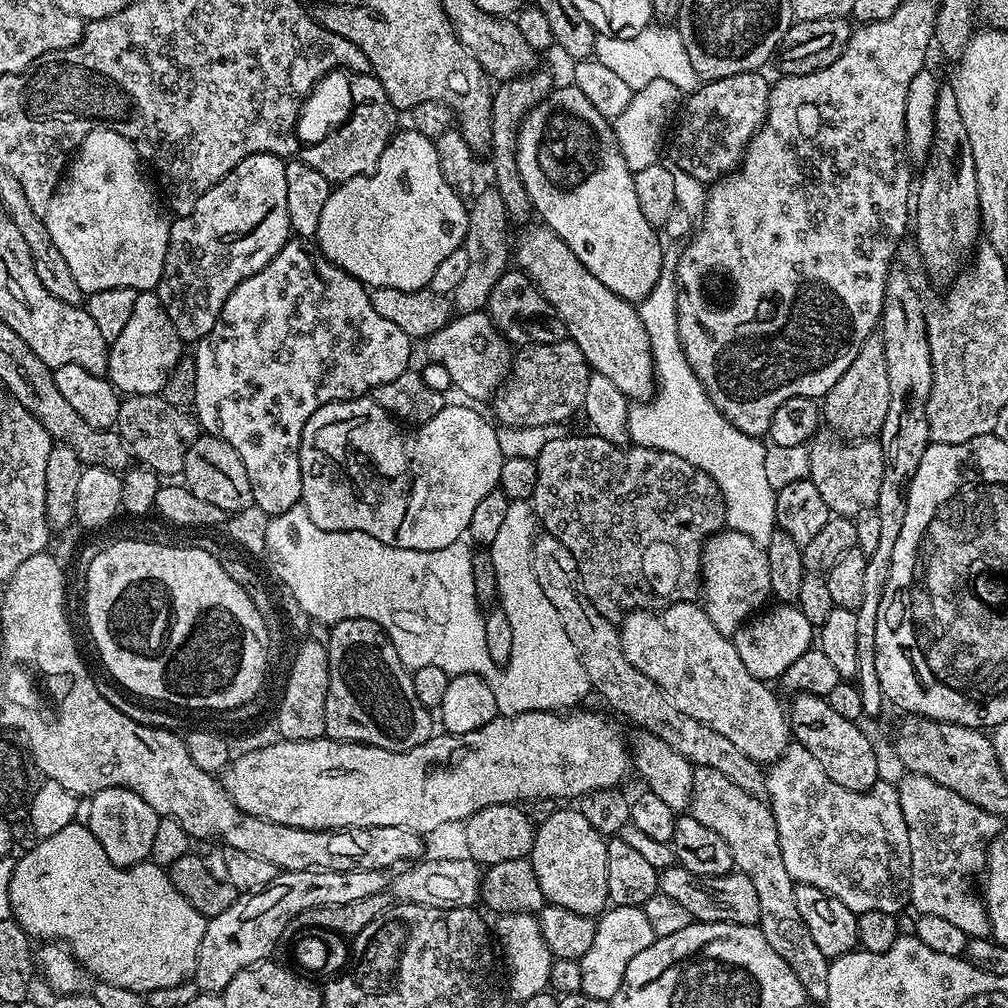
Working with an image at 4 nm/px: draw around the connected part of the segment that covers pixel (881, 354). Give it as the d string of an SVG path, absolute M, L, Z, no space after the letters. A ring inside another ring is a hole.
M869 338L858 350L858 358L850 362L846 374L830 386L822 398L822 420L837 437L850 440L866 440L879 437L886 422L886 410L890 410L890 378L886 378L886 352L884 342Z

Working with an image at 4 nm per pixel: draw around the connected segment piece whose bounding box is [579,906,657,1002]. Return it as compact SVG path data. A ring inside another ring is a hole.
M612 906L601 912L596 920L594 942L579 960L582 970L580 991L590 994L590 998L611 1002L614 994L618 994L618 986L622 986L622 978L626 978L626 966L630 966L630 961L642 954L642 950L646 950L646 946L654 943L656 938L643 907Z

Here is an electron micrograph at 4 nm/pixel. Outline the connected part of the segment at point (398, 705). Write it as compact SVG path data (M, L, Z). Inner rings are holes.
M350 618L333 624L329 632L332 633L326 636L326 647L328 649L328 665L330 666L330 682L326 690L326 730L324 736L329 740L345 740L351 744L378 746L382 750L390 750L391 752L409 752L414 746L422 746L422 742L426 742L434 734L434 716L429 708L422 706L422 702L418 702L418 694L414 694L412 672L402 666L388 635L374 621L362 618Z

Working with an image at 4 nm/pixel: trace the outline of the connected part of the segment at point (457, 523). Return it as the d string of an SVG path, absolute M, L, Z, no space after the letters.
M370 398L336 400L332 404L314 410L314 414L310 414L310 422L306 422L302 430L302 442L300 443L300 469L302 470L300 499L302 507L308 512L310 522L314 522L314 526L327 532L370 534L370 538L378 538L378 542L402 550L442 550L442 546L450 546L454 541L461 539L467 533L470 517L473 516L478 502L482 502L486 494L497 491L502 474L502 462L505 458L498 446L497 425L491 419L488 421L482 413L467 408L467 406L472 406L464 404L449 403L438 415L430 418L430 422L413 427L411 430L397 423L386 410L382 410L382 406L378 406Z

